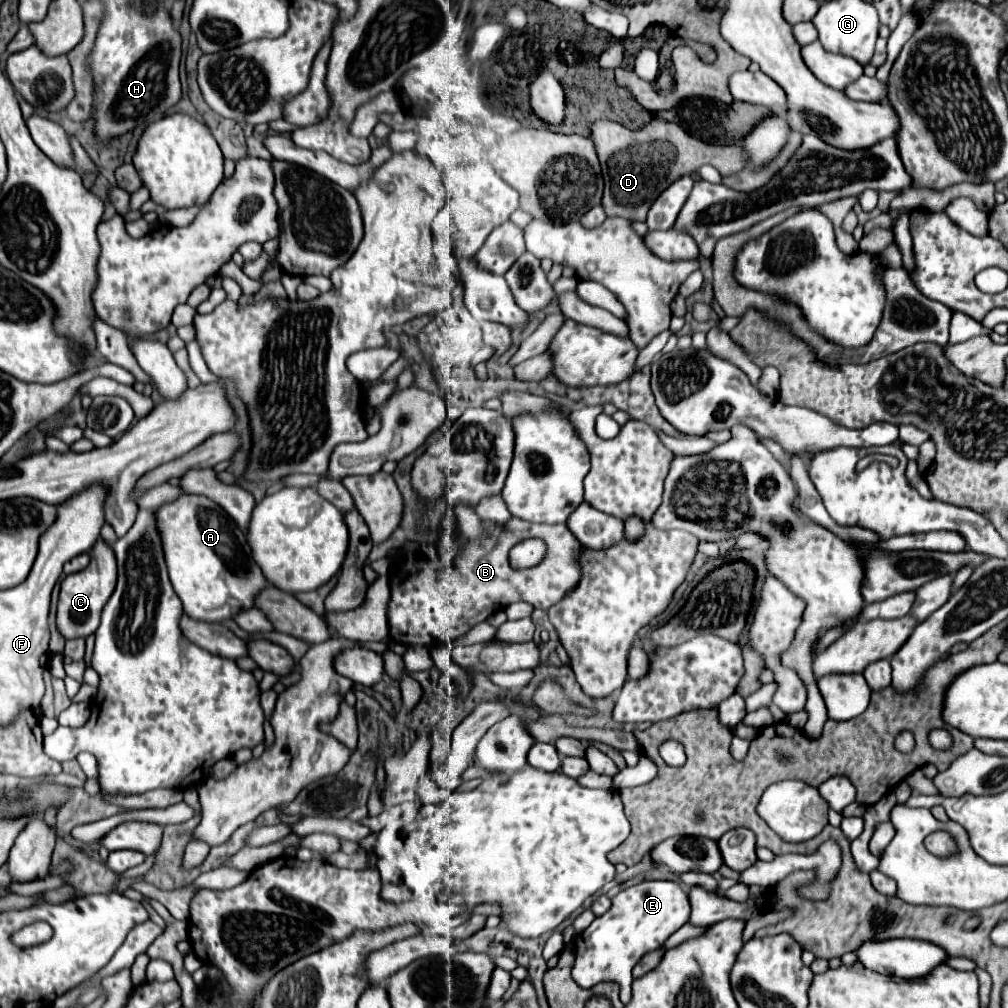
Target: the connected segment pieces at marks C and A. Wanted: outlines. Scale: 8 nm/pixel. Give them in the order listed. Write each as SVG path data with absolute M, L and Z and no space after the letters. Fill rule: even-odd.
M97 543L89 553L91 553L89 567L79 573L71 573L61 581L59 603L57 603L57 631L65 639L77 639L77 637L87 639L89 635L93 635L99 627L101 609L105 607L115 589L117 565L113 549L107 543Z
M183 495L175 503L161 505L157 509L157 521L171 585L191 619L221 623L255 607L259 591L269 581L251 557L247 537L217 503L201 495Z

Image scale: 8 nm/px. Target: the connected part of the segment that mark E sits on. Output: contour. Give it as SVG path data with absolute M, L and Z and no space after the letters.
M645 881L617 893L611 909L581 933L581 947L573 967L575 983L583 989L591 989L599 981L615 981L621 985L621 1003L627 1005L632 996L633 967L643 955L659 949L665 939L687 921L689 899L677 881Z

